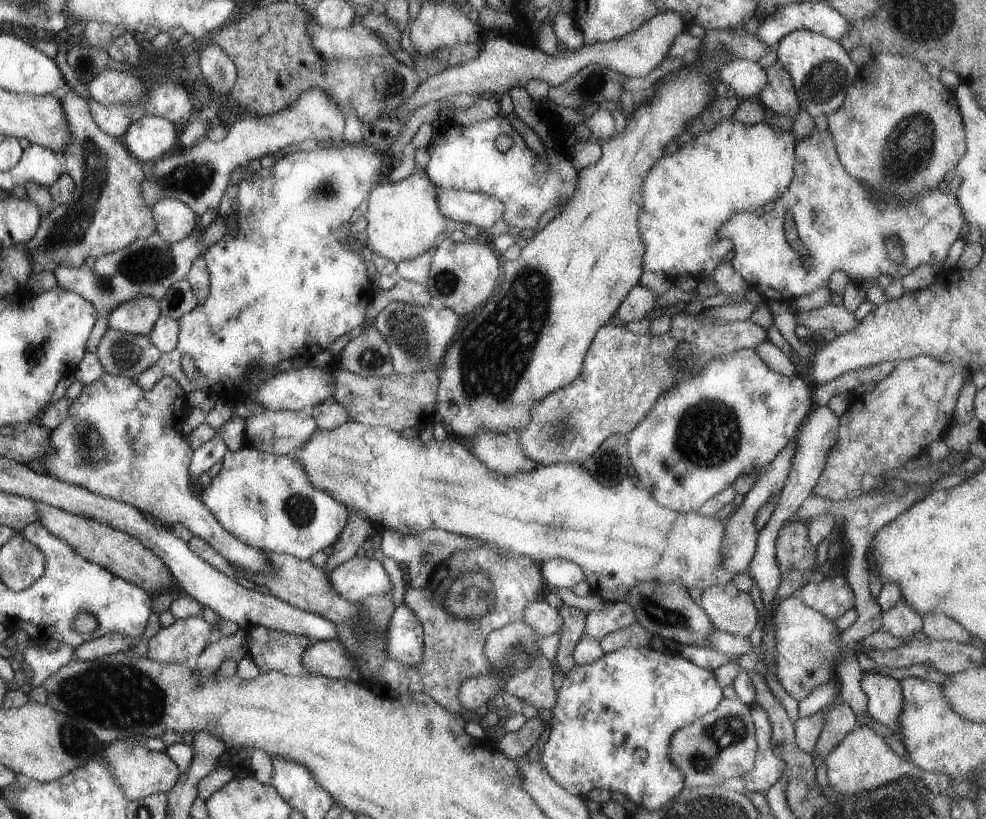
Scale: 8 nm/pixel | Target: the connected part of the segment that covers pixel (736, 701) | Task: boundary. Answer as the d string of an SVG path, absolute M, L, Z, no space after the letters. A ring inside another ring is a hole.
M738 697L723 698L716 708L673 734L669 759L683 772L686 786L713 787L748 772L754 766L757 748L751 708Z

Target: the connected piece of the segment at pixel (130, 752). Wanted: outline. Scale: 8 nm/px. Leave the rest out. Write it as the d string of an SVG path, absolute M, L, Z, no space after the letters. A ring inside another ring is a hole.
M136 740L112 741L102 752L103 760L113 772L115 781L122 789L128 802L154 793L167 793L177 783L180 772L176 763L165 753L148 750Z

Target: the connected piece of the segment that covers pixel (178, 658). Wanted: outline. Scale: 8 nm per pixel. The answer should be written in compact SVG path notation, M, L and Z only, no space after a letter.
M203 615L175 620L148 640L145 657L164 664L192 662L208 646L212 631Z

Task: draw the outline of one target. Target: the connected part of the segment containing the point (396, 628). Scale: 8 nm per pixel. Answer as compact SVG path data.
M404 603L398 604L391 616L386 637L386 658L406 666L421 663L423 628L418 617Z

